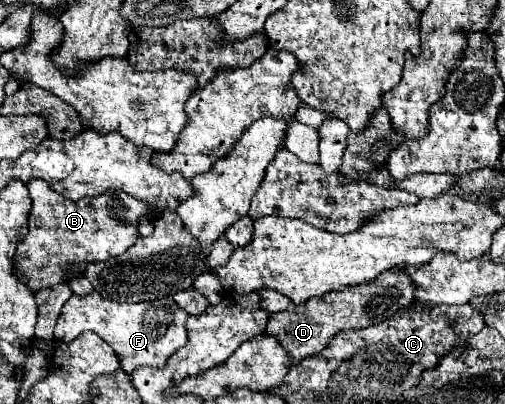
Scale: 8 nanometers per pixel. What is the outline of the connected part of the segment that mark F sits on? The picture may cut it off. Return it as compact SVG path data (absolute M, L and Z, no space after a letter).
M92 291L86 297L72 295L70 301L62 307L62 313L56 321L56 341L70 343L76 339L82 331L90 329L98 333L120 357L122 369L130 373L138 365L152 365L152 367L162 367L176 349L186 345L188 341L188 331L186 331L186 321L188 313L176 305L172 297L162 297L158 301L148 301L148 303L118 303L100 297L100 293Z

